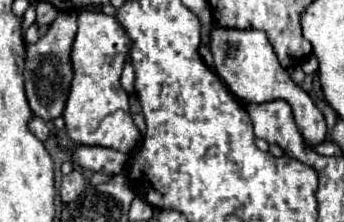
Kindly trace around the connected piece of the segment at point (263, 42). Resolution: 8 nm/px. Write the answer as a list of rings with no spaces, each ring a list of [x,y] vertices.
[[[213,26],[211,30],[211,54],[215,60],[215,70],[225,82],[225,86],[241,100],[241,102],[269,102],[269,100],[285,100],[293,108],[293,116],[297,128],[309,146],[317,146],[327,136],[327,126],[321,110],[313,104],[307,92],[303,92],[287,74],[287,70],[277,62],[273,48],[263,30],[225,30]]]

